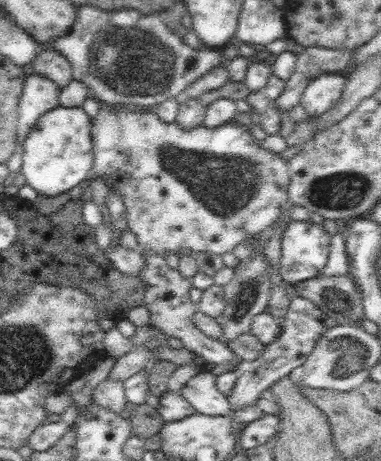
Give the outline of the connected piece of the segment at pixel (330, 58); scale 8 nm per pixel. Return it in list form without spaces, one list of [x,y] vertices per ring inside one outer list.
[[[320,46],[304,48],[297,55],[295,70],[290,79],[285,82],[282,93],[275,99],[280,112],[290,111],[301,103],[301,97],[306,86],[317,76],[324,72],[342,71],[357,49],[334,49]]]

